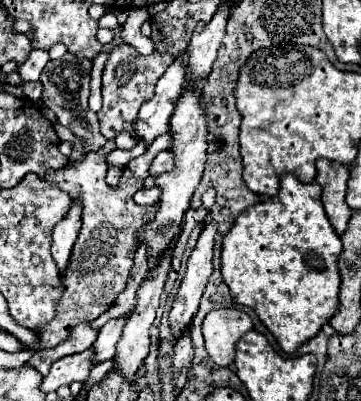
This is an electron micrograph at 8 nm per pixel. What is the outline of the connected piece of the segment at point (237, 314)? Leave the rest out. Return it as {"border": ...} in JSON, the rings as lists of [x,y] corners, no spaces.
{"border":[[[217,309],[203,319],[205,351],[219,367],[229,367],[235,359],[235,343],[253,329],[251,317],[241,309]]]}

